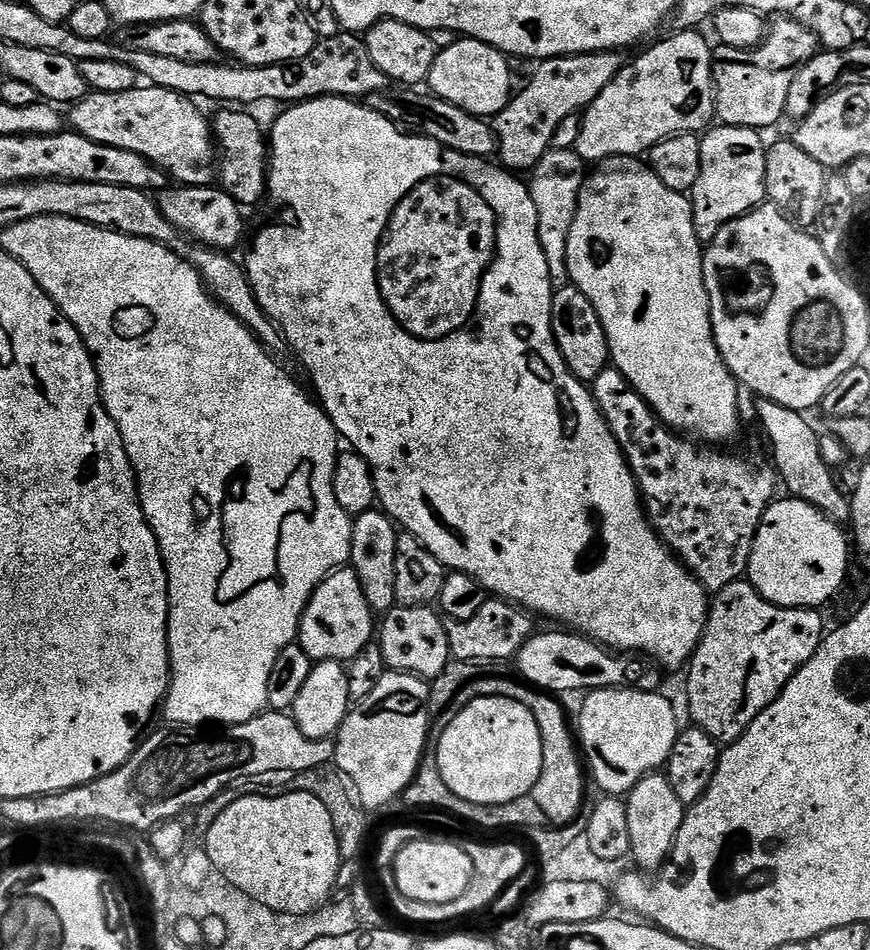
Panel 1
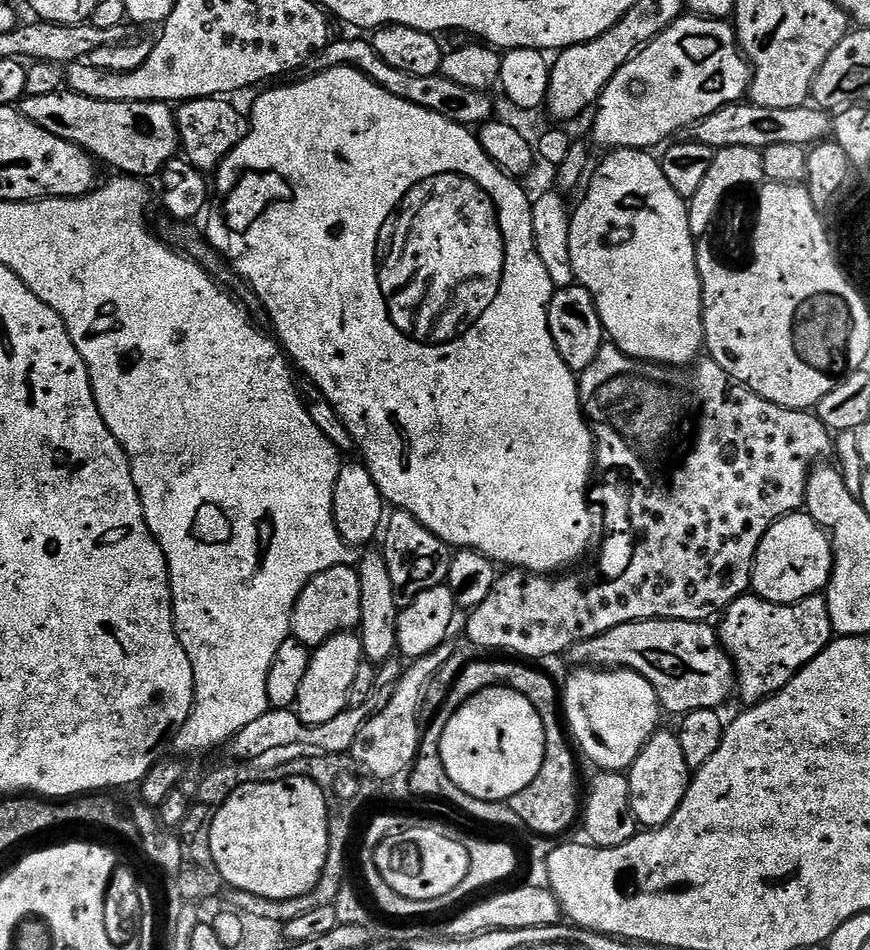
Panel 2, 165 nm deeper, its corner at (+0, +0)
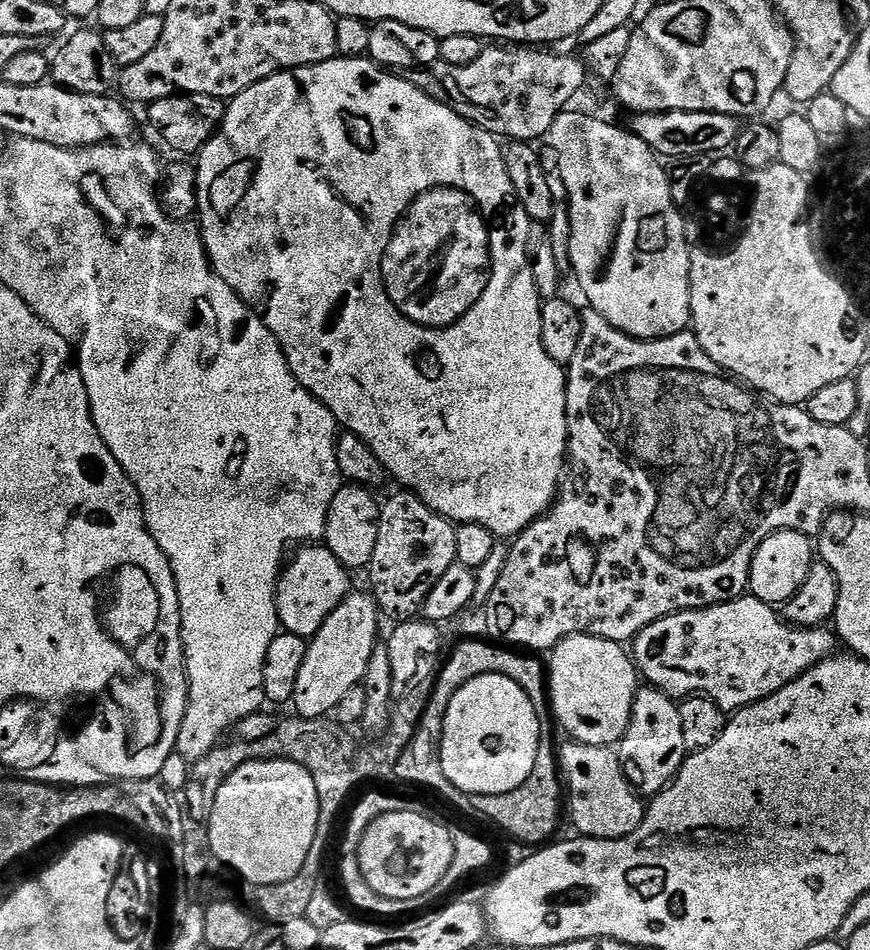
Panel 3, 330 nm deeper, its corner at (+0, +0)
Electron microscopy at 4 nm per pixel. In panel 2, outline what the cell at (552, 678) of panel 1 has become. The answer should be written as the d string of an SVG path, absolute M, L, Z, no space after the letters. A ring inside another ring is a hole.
M639 620L622 626L614 626L614 630L606 630L606 634L598 634L589 640L583 640L568 649L566 659L576 668L598 668L601 670L627 670L642 674L660 699L660 707L665 713L693 712L714 708L723 709L723 704L734 696L736 673L732 660L720 644L717 629L711 623L699 620Z

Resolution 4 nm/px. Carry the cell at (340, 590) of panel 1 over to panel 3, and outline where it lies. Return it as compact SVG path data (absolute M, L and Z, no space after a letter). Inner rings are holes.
M304 546L297 552L300 553L296 557L293 555L280 573L280 583L276 585L276 609L283 631L311 638L320 629L322 622L326 622L326 618L330 618L330 614L334 614L334 610L346 599L353 584L348 577L351 576L349 569L344 568L342 562L338 562L338 558L334 558L334 554L327 546Z

